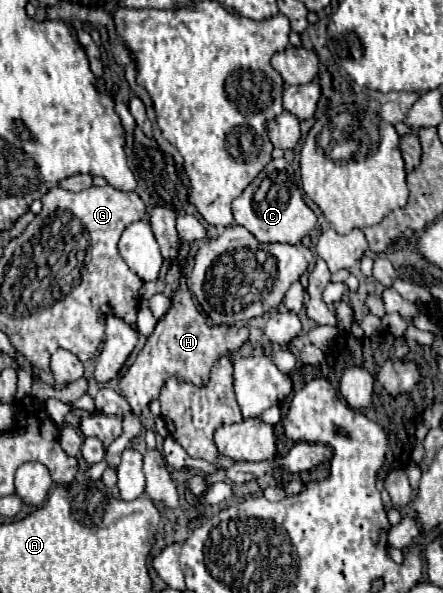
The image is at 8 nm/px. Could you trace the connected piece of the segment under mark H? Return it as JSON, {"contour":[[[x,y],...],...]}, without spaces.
{"contour":[[[188,263],[182,265],[182,277],[178,281],[178,289],[170,301],[168,313],[158,321],[154,333],[146,339],[144,349],[136,355],[136,359],[128,367],[128,371],[118,379],[120,395],[128,401],[134,415],[140,415],[142,409],[150,405],[150,401],[158,399],[164,381],[170,377],[178,377],[196,387],[204,387],[208,383],[210,369],[222,357],[236,353],[248,341],[250,331],[246,327],[230,329],[226,325],[210,327],[206,323],[204,313],[200,311],[198,303],[194,303],[192,293],[186,285],[186,265]]]}

